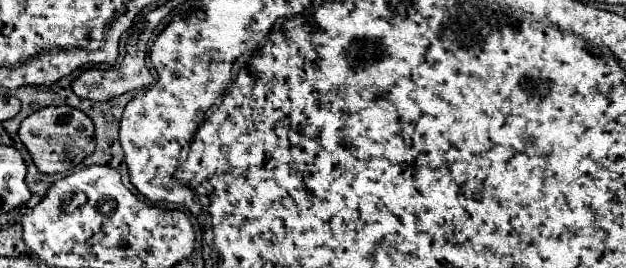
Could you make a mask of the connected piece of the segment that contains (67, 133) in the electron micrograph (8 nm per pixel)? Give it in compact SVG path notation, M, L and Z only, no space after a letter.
M69 105L43 107L23 119L19 139L33 157L33 163L41 173L63 173L79 165L95 149L93 121L79 109Z

